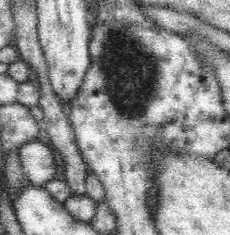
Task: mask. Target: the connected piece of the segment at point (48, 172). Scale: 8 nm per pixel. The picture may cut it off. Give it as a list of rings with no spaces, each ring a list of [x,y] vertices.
[[[37,139],[24,143],[17,152],[22,172],[31,184],[44,187],[44,183],[57,177],[51,144]]]

